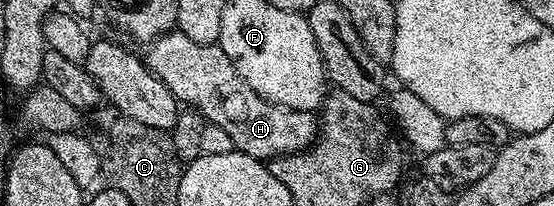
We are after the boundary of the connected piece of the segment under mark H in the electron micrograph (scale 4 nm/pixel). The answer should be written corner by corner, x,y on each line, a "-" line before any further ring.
178,30
164,32
146,45
145,63
174,94
180,105
196,108
208,125
225,130
238,151
267,162
276,156
303,152
319,138
320,117
315,112
293,110
261,98
237,74
230,58
218,44
193,42

